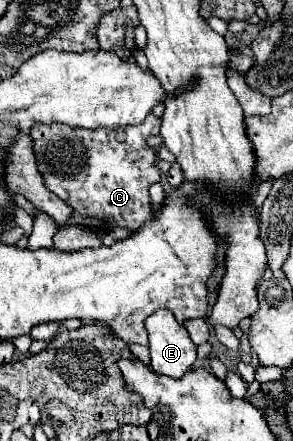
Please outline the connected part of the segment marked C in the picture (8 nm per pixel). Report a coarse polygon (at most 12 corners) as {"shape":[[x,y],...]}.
{"shape":[[161,120],[35,128],[37,168],[69,224],[137,232],[161,182]]}

